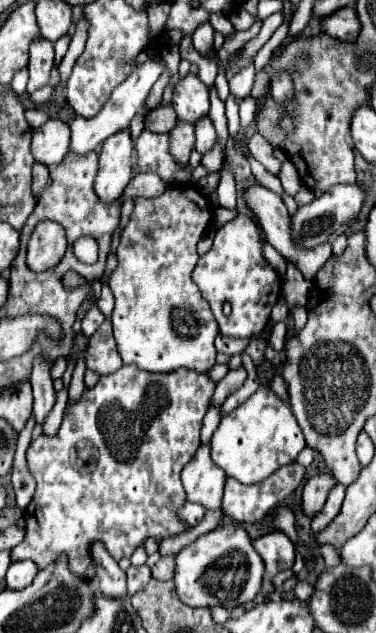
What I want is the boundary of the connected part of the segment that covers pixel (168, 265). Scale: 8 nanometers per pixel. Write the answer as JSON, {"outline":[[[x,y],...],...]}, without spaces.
{"outline":[[[170,187],[160,197],[152,199],[134,197],[132,201],[134,209],[128,225],[122,229],[122,239],[116,249],[118,267],[114,269],[108,281],[116,297],[110,321],[114,325],[114,339],[122,363],[124,365],[134,363],[154,373],[170,373],[176,371],[178,367],[186,367],[198,373],[208,373],[216,363],[214,339],[218,335],[218,325],[206,299],[200,295],[190,275],[200,259],[196,245],[212,219],[210,203],[196,187]]]}

